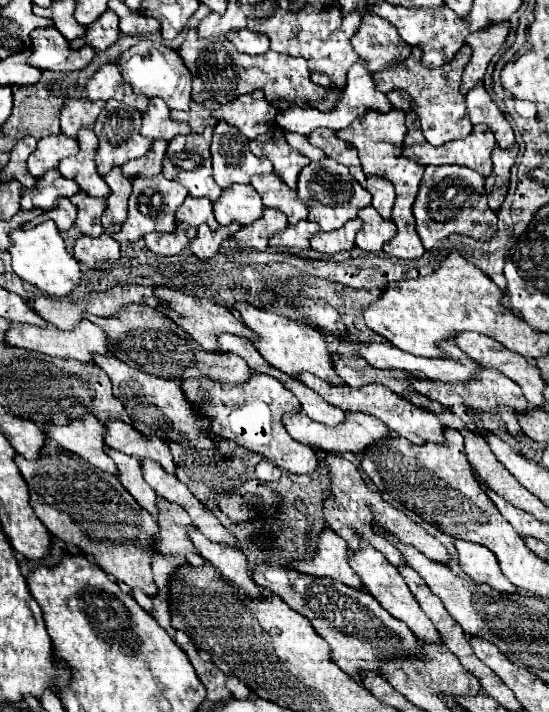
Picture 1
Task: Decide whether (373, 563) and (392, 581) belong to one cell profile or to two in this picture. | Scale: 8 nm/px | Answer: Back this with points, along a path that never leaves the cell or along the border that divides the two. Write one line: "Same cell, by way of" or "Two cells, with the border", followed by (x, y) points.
Same cell, by way of (391, 581)

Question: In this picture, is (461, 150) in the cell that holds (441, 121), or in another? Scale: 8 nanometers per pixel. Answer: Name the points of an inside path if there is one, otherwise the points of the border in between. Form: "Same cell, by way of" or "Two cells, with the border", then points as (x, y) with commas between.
Two cells, with the border (417, 120), (426, 141), (433, 146), (444, 146), (444, 143), (468, 138), (468, 135), (471, 135), (473, 126)

